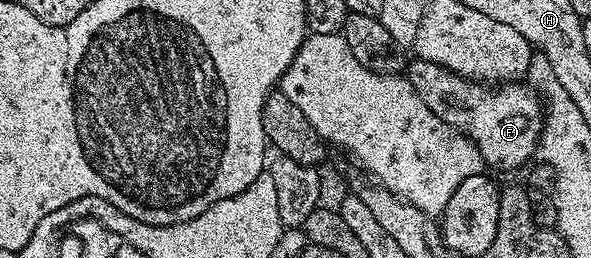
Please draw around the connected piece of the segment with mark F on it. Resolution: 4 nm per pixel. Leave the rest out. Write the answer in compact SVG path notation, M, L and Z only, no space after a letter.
M419 58L409 65L408 79L421 91L424 106L428 106L440 122L468 137L476 150L480 150L487 169L503 168L510 172L535 159L542 138L544 104L533 88L522 82L491 87L489 83L470 80L436 62Z

